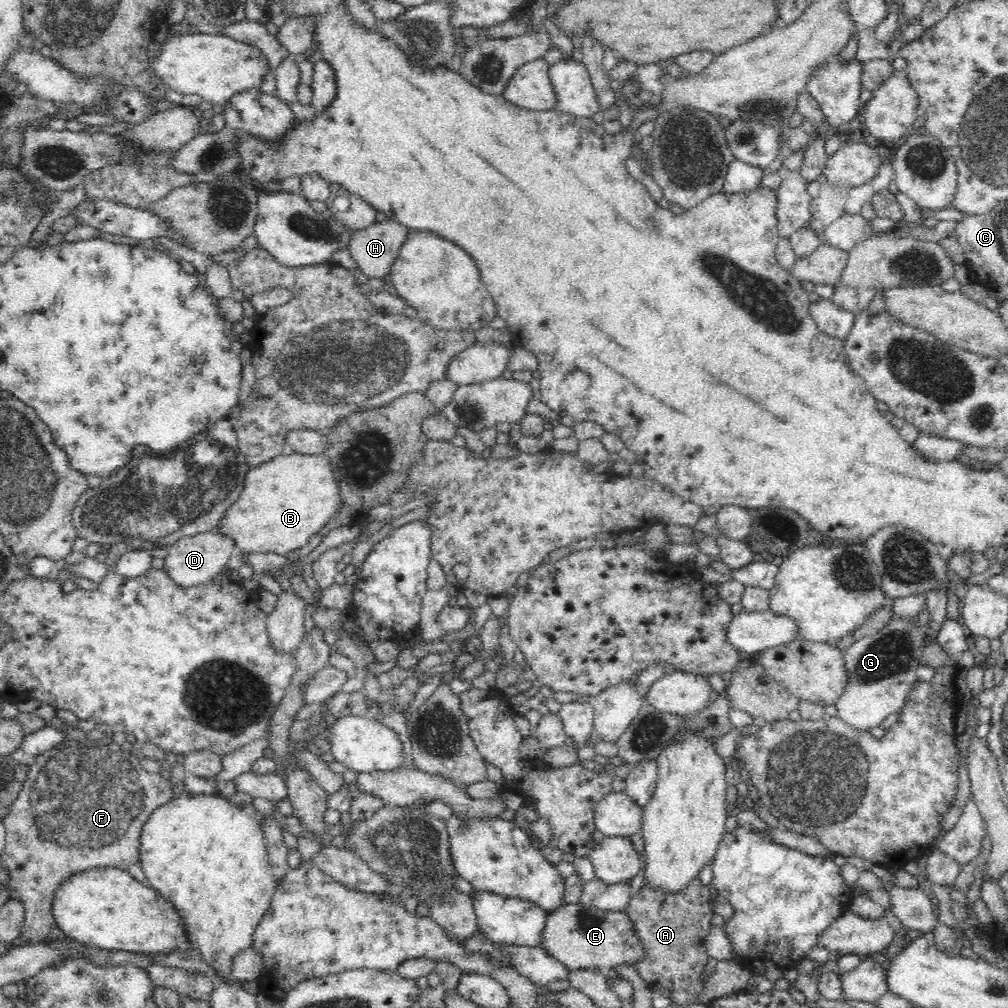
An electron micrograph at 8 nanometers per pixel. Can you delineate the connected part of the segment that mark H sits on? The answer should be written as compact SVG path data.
M387 219L356 231L349 253L357 268L369 278L384 278L394 266L407 236L415 230L402 223Z

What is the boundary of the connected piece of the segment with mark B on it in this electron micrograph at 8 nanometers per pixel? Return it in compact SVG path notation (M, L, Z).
M287 451L271 461L251 467L246 475L246 484L240 498L224 513L218 533L233 538L239 552L272 553L288 556L294 550L300 550L314 534L326 526L344 506L339 482L334 480L332 464L325 455L309 455Z

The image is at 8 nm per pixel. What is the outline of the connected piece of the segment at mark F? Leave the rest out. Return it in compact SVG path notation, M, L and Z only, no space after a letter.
M62 741L35 758L34 764L29 766L23 787L3 820L6 846L2 860L10 878L7 888L11 898L20 901L25 909L20 939L38 943L50 934L57 924L52 912L55 892L68 877L100 867L127 871L139 862L140 836L145 822L156 808L175 797L170 780L160 774L160 765L160 761L142 755L140 768L136 770L119 754L96 749L90 743L81 741Z

